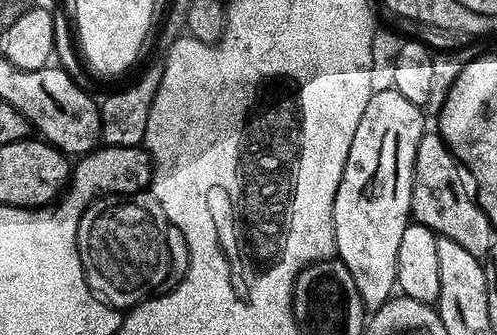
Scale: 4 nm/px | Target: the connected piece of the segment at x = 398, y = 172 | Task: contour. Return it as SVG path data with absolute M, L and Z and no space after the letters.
M397 89L373 92L359 127L355 127L343 179L339 191L335 191L336 256L351 270L351 279L355 279L359 295L369 307L382 305L398 288L399 239L403 239L403 231L411 223L413 164L419 139L427 129L425 119L422 106L403 99Z

